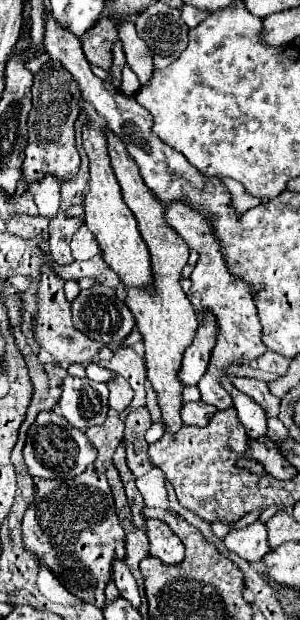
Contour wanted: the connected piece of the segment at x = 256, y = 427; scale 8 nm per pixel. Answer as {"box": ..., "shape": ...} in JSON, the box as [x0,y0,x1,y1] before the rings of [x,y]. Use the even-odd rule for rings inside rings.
{"box":[220,375,266,438],"shape":[[[227,375],[222,376],[220,382],[222,382],[226,391],[232,394],[238,418],[242,420],[242,424],[246,424],[246,430],[250,432],[250,438],[264,436],[266,434],[266,412],[250,396],[234,387]]]}

